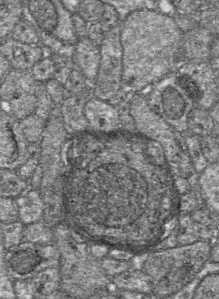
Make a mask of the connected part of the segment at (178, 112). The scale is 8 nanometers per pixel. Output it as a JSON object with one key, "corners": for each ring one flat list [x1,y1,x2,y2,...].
{"corners":[[176,69,152,84,146,91,146,98,168,124,182,134,189,133,189,113,194,108,192,92,180,85]]}

